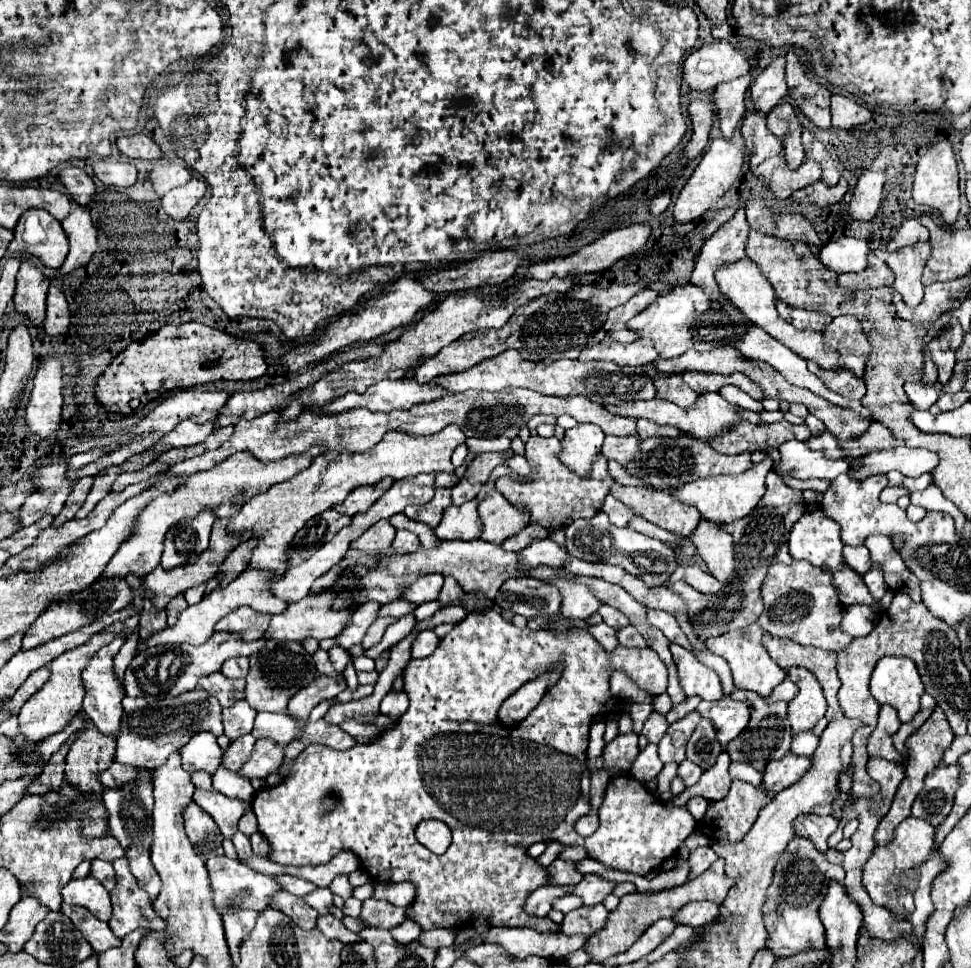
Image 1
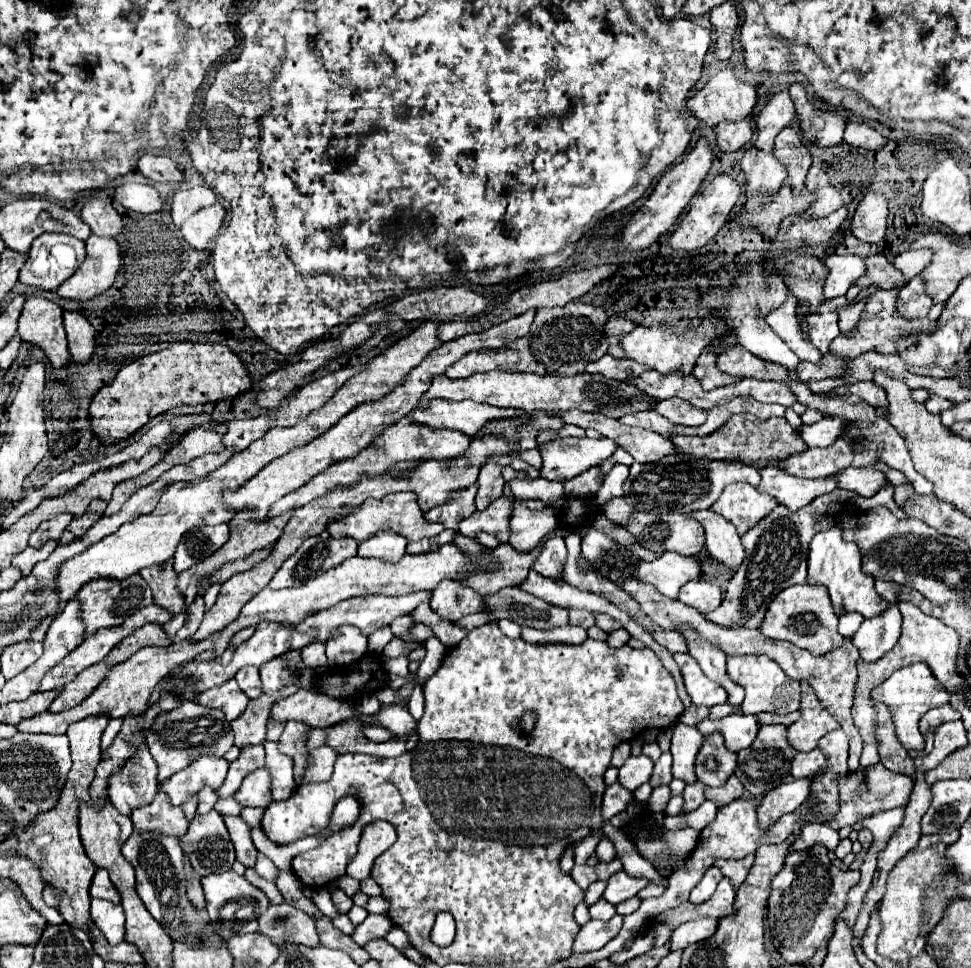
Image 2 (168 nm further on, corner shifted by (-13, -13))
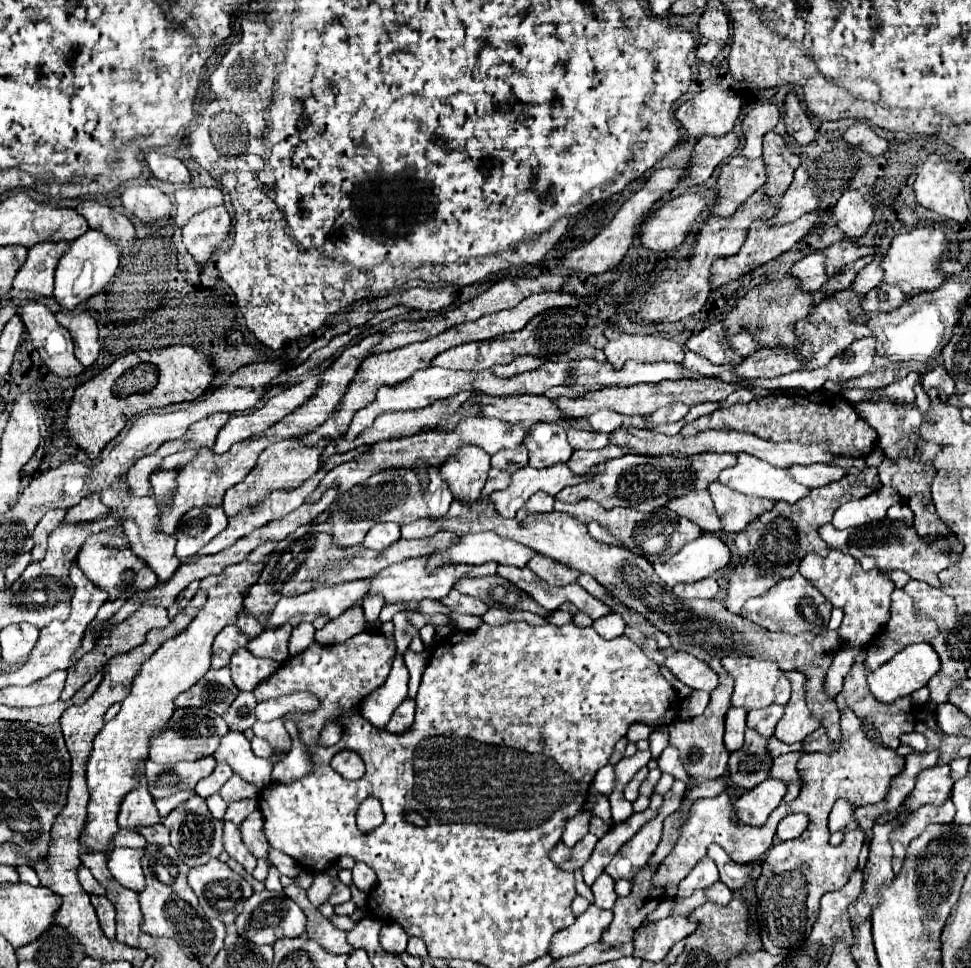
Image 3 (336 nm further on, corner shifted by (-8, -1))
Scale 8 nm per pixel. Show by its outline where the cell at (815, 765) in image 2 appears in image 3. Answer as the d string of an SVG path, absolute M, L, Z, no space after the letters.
M772 736L768 740L768 748L770 748L770 756L772 758L778 758L782 754L790 754L790 752L800 752L802 750L802 742L800 744L784 744L780 742L776 736Z

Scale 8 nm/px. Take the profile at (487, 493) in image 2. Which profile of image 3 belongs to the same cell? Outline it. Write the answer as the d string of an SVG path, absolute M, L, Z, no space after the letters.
M490 468L488 478L486 478L486 484L484 484L480 496L488 496L488 492L494 492L496 488L506 488L506 486L508 486L508 472Z

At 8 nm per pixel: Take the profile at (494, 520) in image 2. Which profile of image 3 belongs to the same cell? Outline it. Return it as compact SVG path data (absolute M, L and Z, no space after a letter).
M556 464L552 468L536 470L536 468L520 468L512 474L508 488L494 490L488 496L488 502L496 508L496 512L504 518L514 518L516 512L526 504L526 500L536 492L546 492L556 496L562 488L590 480L596 472L602 472L602 464L596 466L588 476L574 476L566 464Z

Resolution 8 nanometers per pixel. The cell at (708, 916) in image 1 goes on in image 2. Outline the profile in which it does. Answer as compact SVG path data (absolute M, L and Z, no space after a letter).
M699 918L677 926L669 938L671 950L685 950L691 944L707 940L717 930L717 918Z

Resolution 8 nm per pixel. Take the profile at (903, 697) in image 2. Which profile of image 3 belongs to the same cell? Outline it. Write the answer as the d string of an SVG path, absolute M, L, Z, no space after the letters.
M926 642L920 644L910 644L908 648L904 648L904 652L898 652L892 660L888 660L888 664L880 666L876 672L868 674L868 686L872 690L872 694L876 696L876 700L884 702L884 704L894 704L898 698L910 696L914 690L924 688L930 678L934 674L940 672L940 658L934 652L934 648Z

